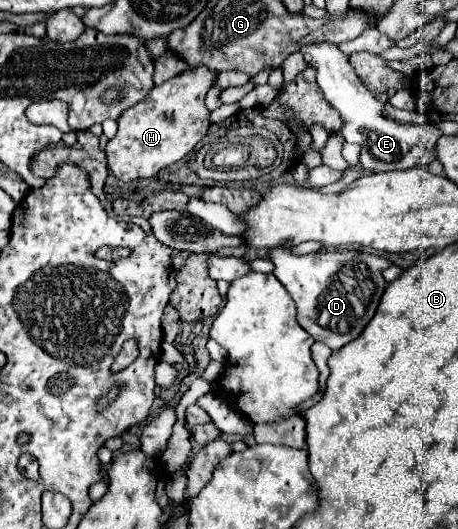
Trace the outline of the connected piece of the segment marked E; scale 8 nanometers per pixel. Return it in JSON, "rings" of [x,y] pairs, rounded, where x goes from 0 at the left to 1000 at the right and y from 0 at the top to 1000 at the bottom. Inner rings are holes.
{"rings":[[[686,81],[659,93],[664,112],[690,130],[694,161],[707,172],[712,191],[742,214],[747,244],[742,255],[760,270],[786,274],[786,316],[812,327],[895,319],[895,316],[934,316],[952,301],[952,267],[965,255],[948,236],[895,236],[869,233],[838,217],[838,198],[821,187],[799,161],[782,149],[773,127],[734,85],[725,81]]]}

